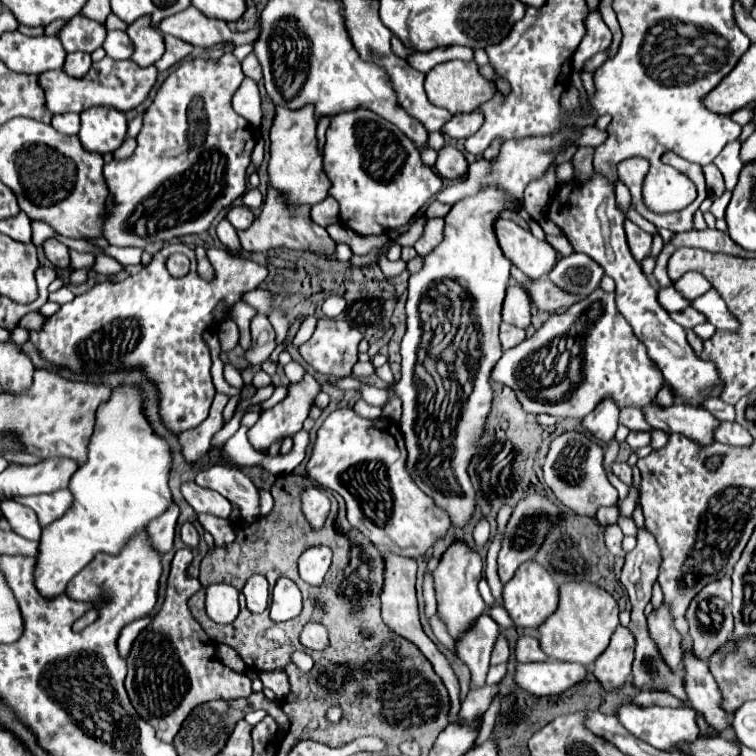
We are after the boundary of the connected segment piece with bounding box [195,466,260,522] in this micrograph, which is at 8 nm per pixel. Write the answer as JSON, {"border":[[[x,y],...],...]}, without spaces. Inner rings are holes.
{"border":[[[213,466],[197,474],[195,482],[203,488],[211,488],[225,496],[231,504],[237,504],[243,520],[251,522],[260,515],[259,494],[251,478],[239,470],[229,466]]]}

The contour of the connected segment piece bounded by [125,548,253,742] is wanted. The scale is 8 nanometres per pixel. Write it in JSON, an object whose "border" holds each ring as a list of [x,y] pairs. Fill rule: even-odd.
{"border":[[[189,548],[175,553],[163,608],[137,636],[127,656],[129,672],[125,678],[125,688],[131,704],[143,720],[149,720],[149,724],[153,724],[157,736],[163,742],[173,742],[183,720],[195,706],[217,698],[235,700],[253,692],[247,674],[239,674],[217,660],[215,642],[203,632],[201,624],[191,616],[187,608],[187,600],[201,590],[199,579],[187,576],[187,566],[192,561],[193,554]]]}

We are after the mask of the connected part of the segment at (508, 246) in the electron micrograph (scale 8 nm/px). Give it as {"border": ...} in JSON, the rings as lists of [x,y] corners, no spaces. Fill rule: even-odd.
{"border":[[[497,218],[497,224],[493,228],[497,232],[501,252],[505,252],[505,258],[511,260],[511,264],[517,266],[523,274],[541,278],[551,272],[557,254],[547,242],[537,240],[529,230],[505,218]]]}

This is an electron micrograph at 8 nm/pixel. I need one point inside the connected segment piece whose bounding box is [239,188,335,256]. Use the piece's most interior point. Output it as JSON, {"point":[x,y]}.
{"point":[278,226]}

